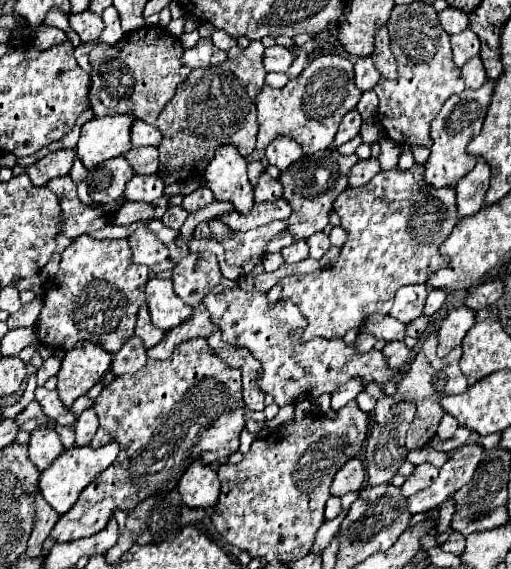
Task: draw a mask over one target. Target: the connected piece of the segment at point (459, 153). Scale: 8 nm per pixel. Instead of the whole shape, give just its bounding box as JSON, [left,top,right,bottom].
[425,81,493,187]

